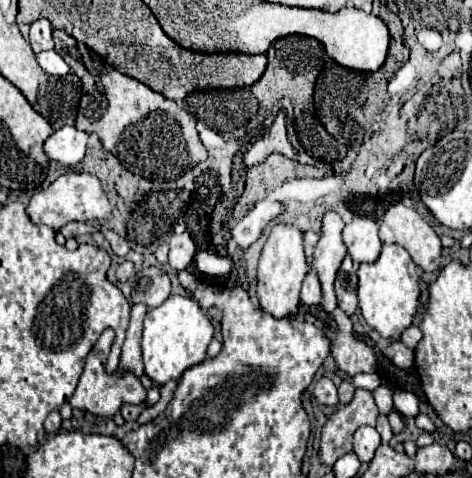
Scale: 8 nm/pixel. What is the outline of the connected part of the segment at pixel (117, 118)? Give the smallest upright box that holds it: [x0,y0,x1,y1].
[53,31,207,179]

